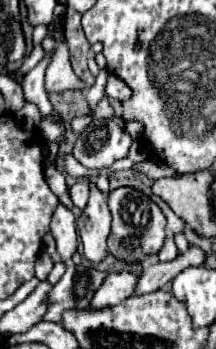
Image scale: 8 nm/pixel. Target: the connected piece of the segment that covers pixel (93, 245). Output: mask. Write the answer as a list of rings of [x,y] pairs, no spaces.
[[[89,182],[89,202],[77,218],[77,232],[83,244],[87,260],[99,262],[107,254],[107,236],[111,230],[111,214],[107,206],[107,194]]]

